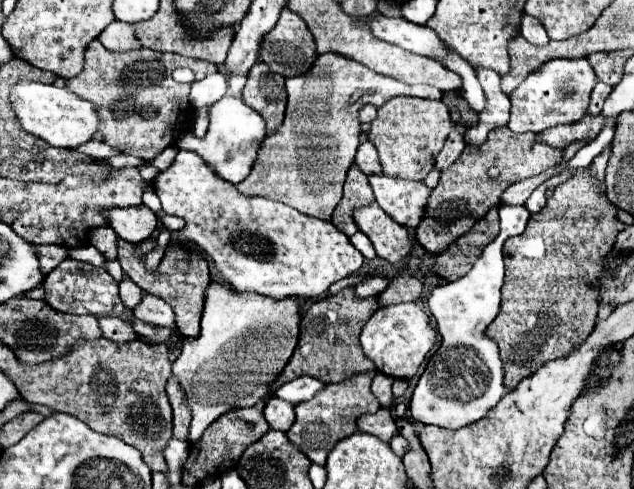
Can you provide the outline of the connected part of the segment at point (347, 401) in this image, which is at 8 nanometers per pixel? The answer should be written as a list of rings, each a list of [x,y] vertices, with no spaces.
[[[374,371],[360,373],[338,385],[328,385],[322,393],[314,395],[310,401],[302,401],[296,405],[296,421],[286,435],[312,463],[324,465],[326,455],[332,451],[332,447],[340,439],[350,437],[356,431],[356,419],[364,413],[374,413],[380,409],[378,399],[370,391],[374,375],[376,375]]]

